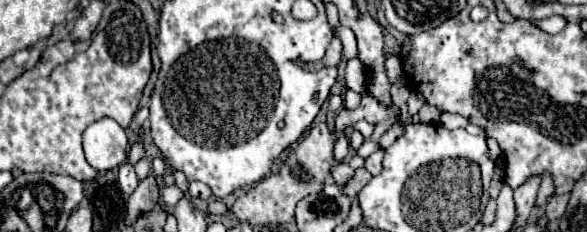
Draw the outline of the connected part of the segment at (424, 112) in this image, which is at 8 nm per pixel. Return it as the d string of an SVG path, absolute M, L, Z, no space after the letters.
M424 103L424 105L422 105L422 109L418 111L418 115L420 115L420 121L426 121L426 123L438 123L440 111L438 111L434 105Z

